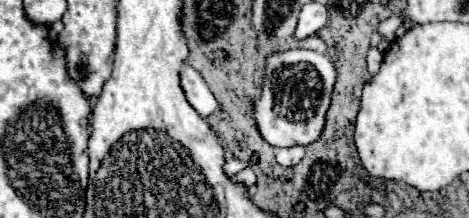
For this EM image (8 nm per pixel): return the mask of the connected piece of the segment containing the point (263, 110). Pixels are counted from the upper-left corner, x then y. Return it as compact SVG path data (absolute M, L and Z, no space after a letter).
M287 50L267 58L265 86L255 102L255 118L261 136L277 148L309 146L323 134L325 114L331 106L331 94L337 70L329 56L313 50Z

